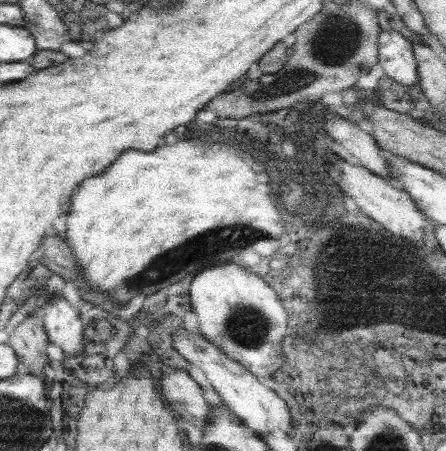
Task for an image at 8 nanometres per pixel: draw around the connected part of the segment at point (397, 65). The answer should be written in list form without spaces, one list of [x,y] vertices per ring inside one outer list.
[[[379,29],[377,35],[377,60],[376,63],[383,69],[383,74],[398,82],[409,86],[416,84],[416,62],[413,58],[412,43],[393,29]]]

